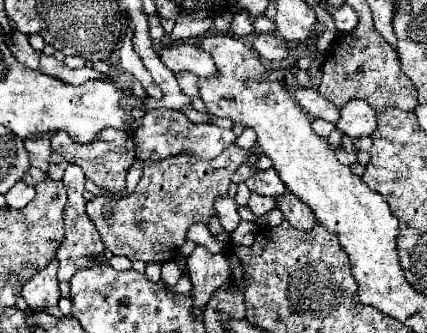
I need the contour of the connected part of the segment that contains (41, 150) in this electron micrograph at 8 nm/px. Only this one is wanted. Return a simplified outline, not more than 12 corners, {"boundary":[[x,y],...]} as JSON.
{"boundary":[[47,138],[25,140],[29,162],[47,172],[51,146]]}

